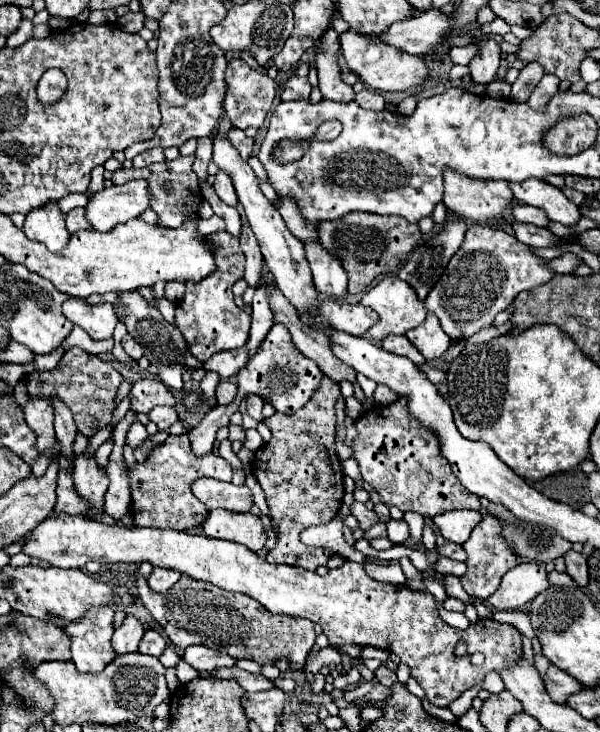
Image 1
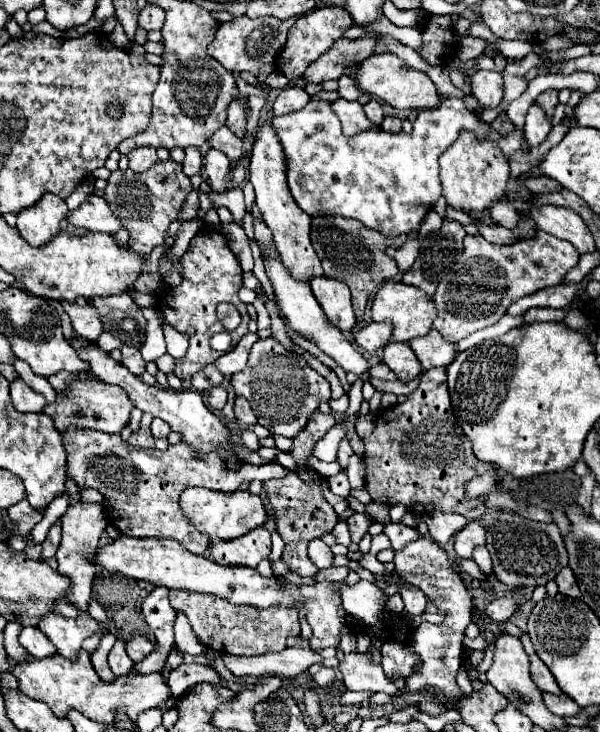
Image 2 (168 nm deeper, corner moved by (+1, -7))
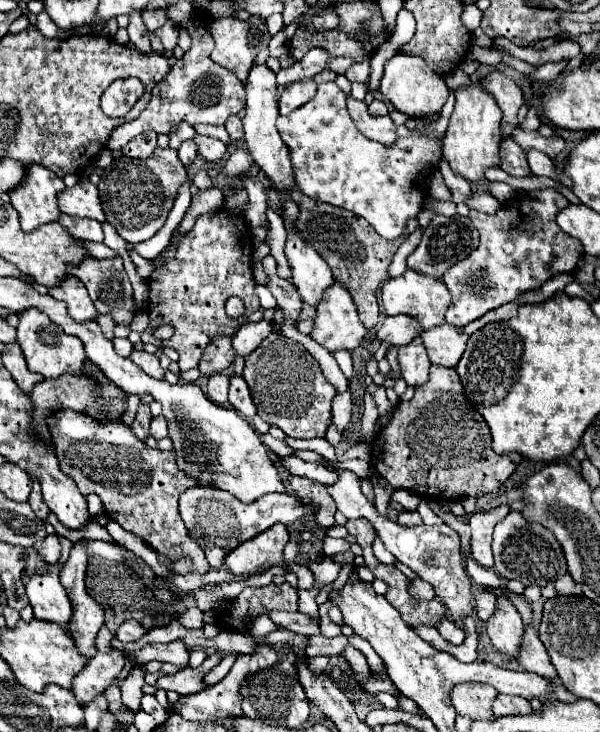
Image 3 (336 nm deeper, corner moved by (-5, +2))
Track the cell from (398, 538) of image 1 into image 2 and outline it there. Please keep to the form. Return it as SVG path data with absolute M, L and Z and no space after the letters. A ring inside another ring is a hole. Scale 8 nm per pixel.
M388 522L384 526L384 534L390 538L394 550L400 550L408 542L412 542L414 538L420 538L420 534L418 534L416 528L410 528L410 526L402 524L402 522Z

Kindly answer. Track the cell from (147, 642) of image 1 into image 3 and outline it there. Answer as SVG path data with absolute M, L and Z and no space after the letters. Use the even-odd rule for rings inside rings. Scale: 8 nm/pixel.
M126 621L120 625L120 629L116 631L116 639L122 643L130 643L130 641L138 641L146 635L146 629L138 623L138 621Z

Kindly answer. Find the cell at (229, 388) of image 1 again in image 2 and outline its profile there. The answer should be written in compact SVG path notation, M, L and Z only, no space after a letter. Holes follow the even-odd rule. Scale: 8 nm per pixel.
M214 386L214 390L208 392L208 402L216 410L222 410L226 406L226 400L228 400L228 392L224 386Z

